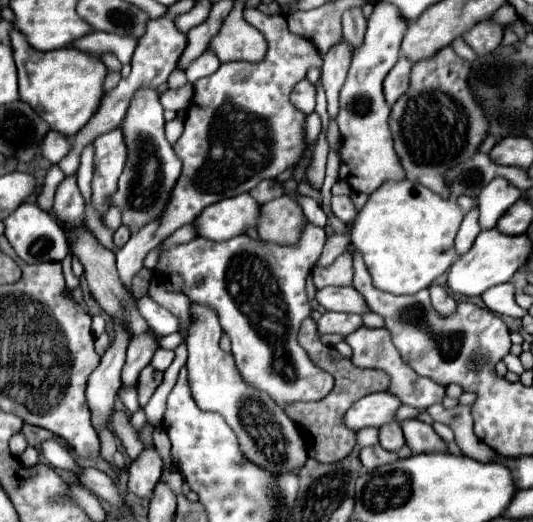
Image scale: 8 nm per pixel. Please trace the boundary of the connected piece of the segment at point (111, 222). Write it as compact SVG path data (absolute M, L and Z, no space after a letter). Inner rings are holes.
M110 208L104 216L102 216L102 224L106 226L106 228L110 228L110 230L116 230L118 226L120 226L120 212L118 212L118 208Z

